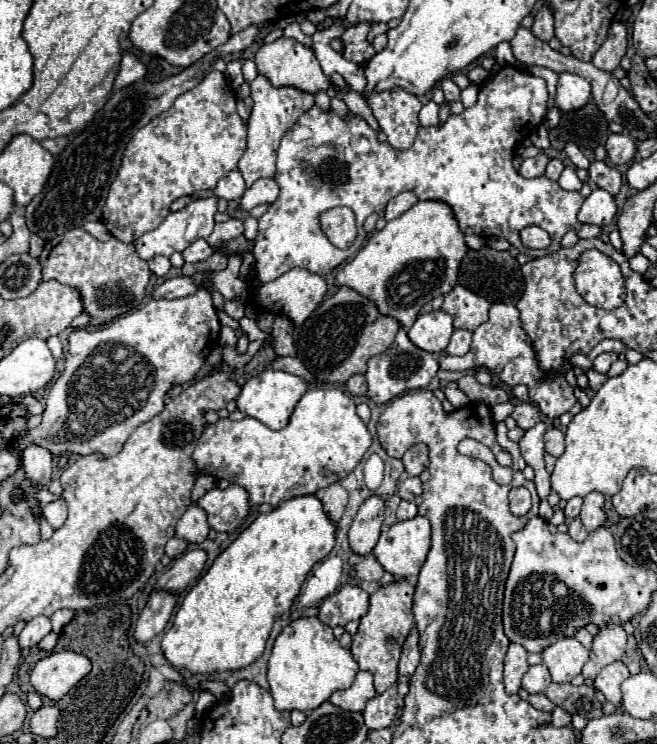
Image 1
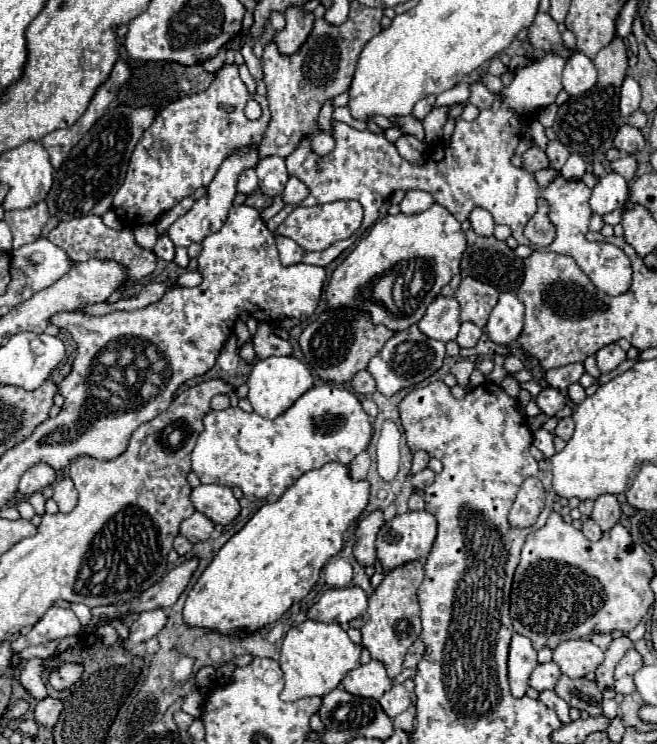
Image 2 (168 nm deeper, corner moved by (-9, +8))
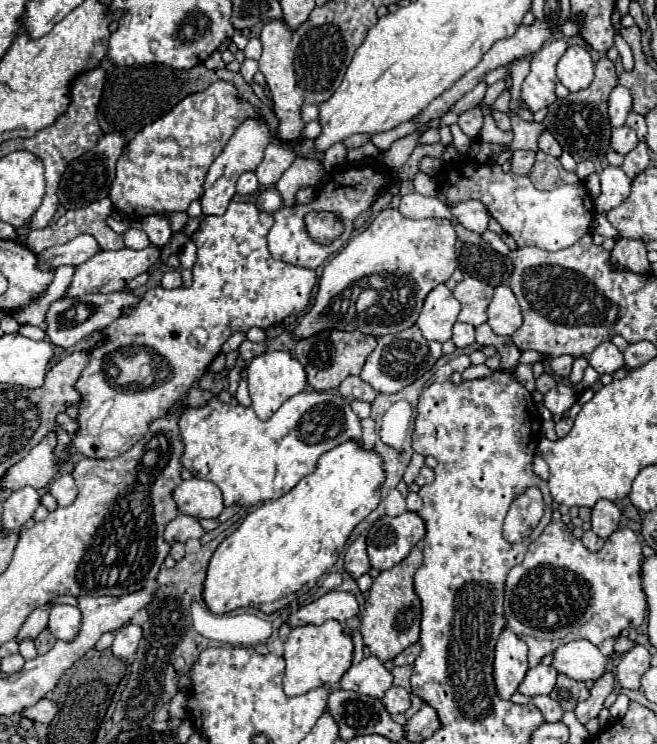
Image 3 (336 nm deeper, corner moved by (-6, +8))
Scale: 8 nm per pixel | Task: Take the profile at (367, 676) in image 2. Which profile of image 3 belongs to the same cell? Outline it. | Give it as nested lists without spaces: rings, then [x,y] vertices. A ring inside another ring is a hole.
[[[363,658],[359,664],[353,664],[341,678],[343,690],[353,690],[373,698],[381,698],[393,684],[391,672],[375,658]]]

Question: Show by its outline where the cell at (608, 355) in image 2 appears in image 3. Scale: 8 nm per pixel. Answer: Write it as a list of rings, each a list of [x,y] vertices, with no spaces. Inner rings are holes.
[[[603,342],[591,352],[589,366],[593,366],[599,374],[613,374],[615,370],[623,368],[625,362],[623,362],[623,354],[613,342]]]

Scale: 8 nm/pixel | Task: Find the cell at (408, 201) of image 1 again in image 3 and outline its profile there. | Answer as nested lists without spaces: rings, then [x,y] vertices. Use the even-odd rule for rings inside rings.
[[[411,192],[401,198],[399,212],[407,218],[453,218],[451,210],[437,196],[421,196]]]

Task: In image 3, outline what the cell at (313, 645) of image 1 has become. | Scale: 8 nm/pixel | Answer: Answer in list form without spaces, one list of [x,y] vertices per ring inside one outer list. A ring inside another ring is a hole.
[[[327,620],[321,626],[297,626],[285,640],[283,658],[287,662],[283,692],[287,696],[301,696],[313,688],[333,686],[341,680],[353,660],[353,642],[351,636],[345,634],[343,626],[335,620]]]

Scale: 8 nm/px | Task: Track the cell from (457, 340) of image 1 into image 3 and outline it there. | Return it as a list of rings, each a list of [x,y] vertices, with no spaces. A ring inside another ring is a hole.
[[[457,322],[455,326],[453,326],[453,344],[457,346],[457,348],[465,348],[465,346],[469,346],[469,344],[473,344],[475,342],[475,328],[471,326],[471,324],[463,324],[463,322]]]

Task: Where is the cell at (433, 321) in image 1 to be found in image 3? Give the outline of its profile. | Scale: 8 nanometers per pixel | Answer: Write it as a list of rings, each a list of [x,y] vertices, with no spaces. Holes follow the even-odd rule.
[[[439,284],[425,298],[417,326],[421,328],[421,334],[427,340],[445,342],[451,338],[451,328],[457,322],[459,310],[461,306],[451,294],[451,290],[447,290],[445,284]]]

